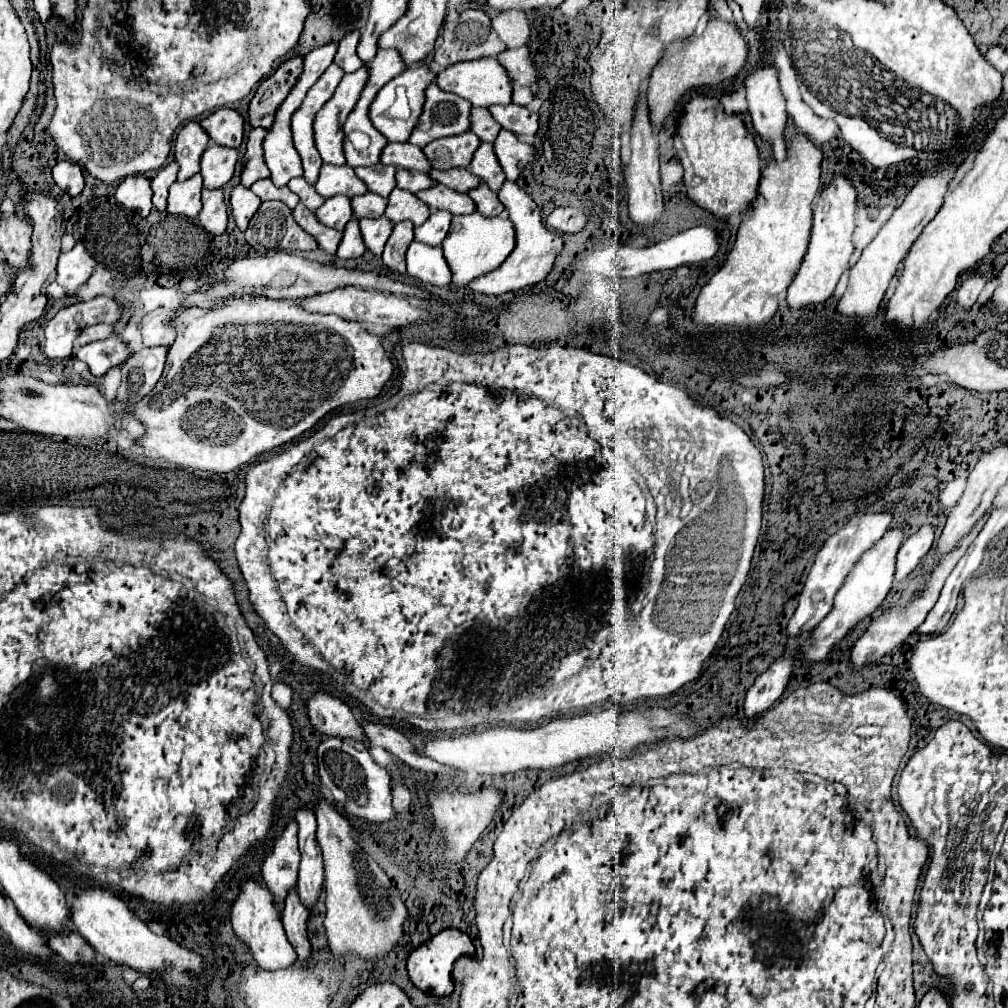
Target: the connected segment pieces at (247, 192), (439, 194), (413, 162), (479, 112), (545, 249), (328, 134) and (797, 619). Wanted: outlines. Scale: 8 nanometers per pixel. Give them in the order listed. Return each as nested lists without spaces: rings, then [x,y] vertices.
[[[237,185],[237,187],[233,187],[233,191],[231,191],[229,203],[231,203],[231,213],[233,213],[233,217],[235,217],[237,227],[239,227],[241,231],[245,231],[249,219],[251,219],[251,217],[255,215],[255,211],[259,209],[261,199],[259,199],[251,189],[247,189],[247,187],[243,187],[243,185]]]
[[[435,185],[431,189],[425,189],[425,191],[419,191],[417,197],[429,205],[431,211],[439,211],[439,209],[445,209],[449,211],[451,215],[467,215],[467,213],[473,213],[475,211],[475,205],[471,201],[469,195],[465,193],[457,193],[445,185]]]
[[[389,143],[381,153],[381,163],[403,167],[409,171],[423,171],[423,173],[431,171],[429,159],[425,157],[423,149],[411,143]]]
[[[471,109],[471,131],[481,139],[493,143],[501,131],[497,121],[493,121],[493,115],[489,109]]]
[[[505,181],[503,187],[499,189],[499,201],[509,211],[509,219],[511,219],[511,223],[515,227],[515,235],[517,235],[517,245],[515,245],[513,253],[503,261],[501,267],[497,267],[495,271],[479,277],[477,281],[473,281],[473,285],[469,285],[473,293],[503,295],[507,291],[515,291],[515,289],[521,289],[521,287],[527,287],[527,285],[535,285],[535,283],[545,279],[545,275],[551,271],[551,267],[555,263],[555,257],[563,249],[561,235],[551,233],[543,225],[543,219],[539,215],[539,209],[537,209],[535,201],[519,185],[515,185],[511,181]]]
[[[363,65],[355,73],[347,73],[341,83],[337,85],[333,97],[321,107],[321,111],[315,115],[315,145],[321,153],[323,163],[329,165],[343,165],[345,151],[343,151],[343,123],[347,115],[353,111],[355,101],[361,97],[361,91],[365,89],[369,81],[369,67]]]
[[[867,513],[867,515],[851,517],[843,529],[839,529],[835,535],[831,535],[825,541],[805,581],[805,587],[799,597],[799,605],[787,623],[787,637],[809,635],[831,613],[837,589],[841,589],[841,585],[845,583],[845,577],[853,571],[853,565],[861,559],[861,553],[869,551],[877,543],[877,539],[883,537],[889,523],[891,523],[891,513]]]

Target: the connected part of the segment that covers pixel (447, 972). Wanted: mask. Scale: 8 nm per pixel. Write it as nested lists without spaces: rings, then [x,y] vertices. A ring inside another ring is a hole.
[[[443,929],[441,933],[437,933],[433,939],[429,939],[427,943],[423,943],[421,947],[417,947],[411,953],[411,957],[407,961],[409,979],[425,993],[431,993],[431,995],[437,995],[437,997],[451,995],[453,989],[455,989],[455,983],[453,983],[453,977],[451,977],[453,963],[463,955],[469,955],[469,957],[475,955],[475,947],[473,947],[473,941],[469,939],[469,935],[459,931],[459,929]]]

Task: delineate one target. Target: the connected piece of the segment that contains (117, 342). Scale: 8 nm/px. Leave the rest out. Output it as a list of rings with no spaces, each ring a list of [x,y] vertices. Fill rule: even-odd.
[[[111,335],[105,341],[87,343],[77,351],[77,359],[85,361],[93,375],[107,373],[113,365],[119,365],[127,357],[127,347],[119,335]]]

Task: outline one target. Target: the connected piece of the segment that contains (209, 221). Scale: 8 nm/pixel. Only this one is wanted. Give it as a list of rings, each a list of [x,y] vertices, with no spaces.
[[[203,189],[203,209],[199,213],[201,225],[213,235],[221,235],[227,227],[227,205],[223,201],[223,189]]]

